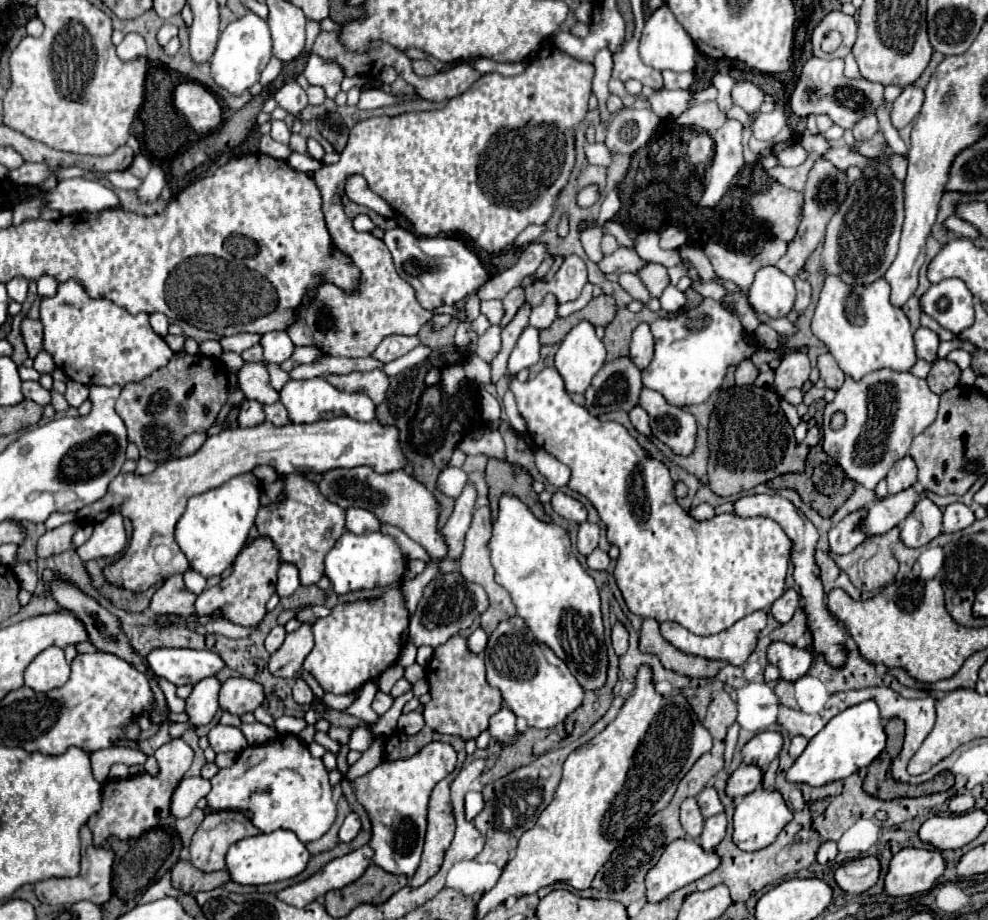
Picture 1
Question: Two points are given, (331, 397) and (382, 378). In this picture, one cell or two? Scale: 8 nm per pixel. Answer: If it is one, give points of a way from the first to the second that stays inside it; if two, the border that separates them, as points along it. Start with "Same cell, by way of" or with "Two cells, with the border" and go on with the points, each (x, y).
Two cells, with the border (326, 378), (330, 385), (333, 385), (340, 391), (368, 395), (377, 406)

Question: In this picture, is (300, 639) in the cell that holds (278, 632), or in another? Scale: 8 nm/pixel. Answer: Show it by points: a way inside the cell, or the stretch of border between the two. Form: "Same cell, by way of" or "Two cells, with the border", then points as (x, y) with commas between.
Two cells, with the border (271, 654), (274, 654), (278, 649), (280, 649), (287, 634)

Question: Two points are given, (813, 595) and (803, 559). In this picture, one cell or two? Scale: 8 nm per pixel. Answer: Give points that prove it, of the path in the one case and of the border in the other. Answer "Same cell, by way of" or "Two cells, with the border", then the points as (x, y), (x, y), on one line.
Same cell, by way of (805, 577)

